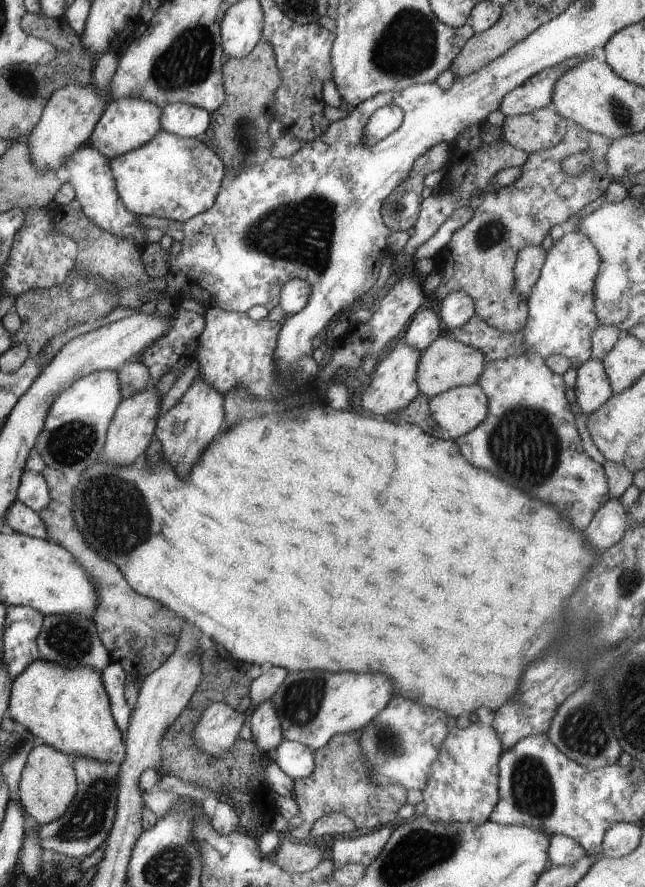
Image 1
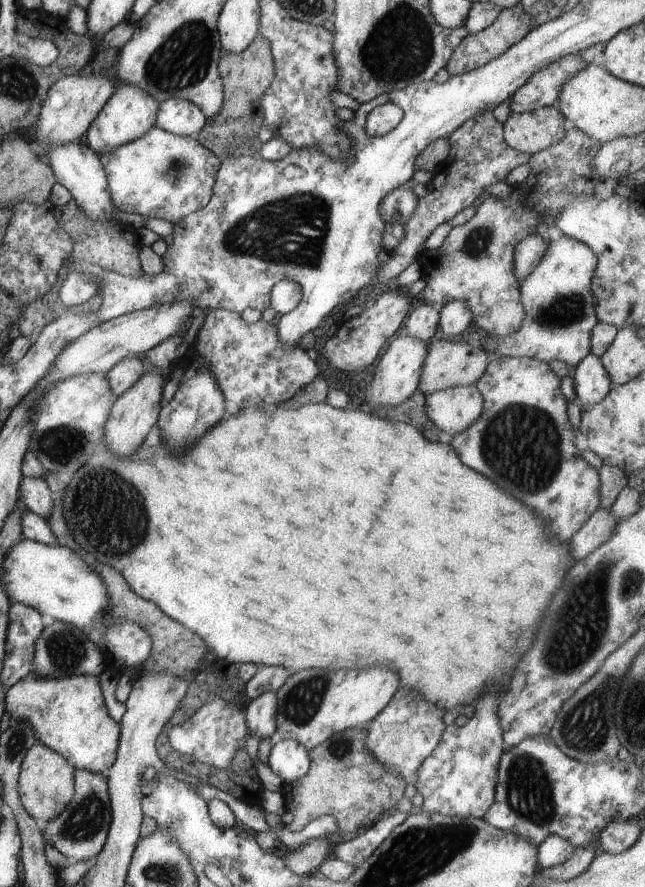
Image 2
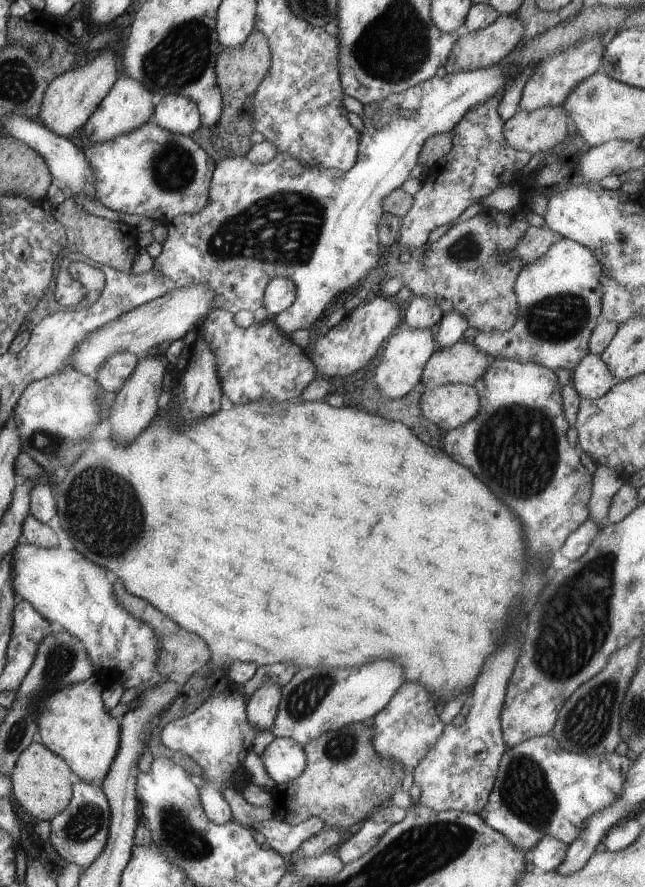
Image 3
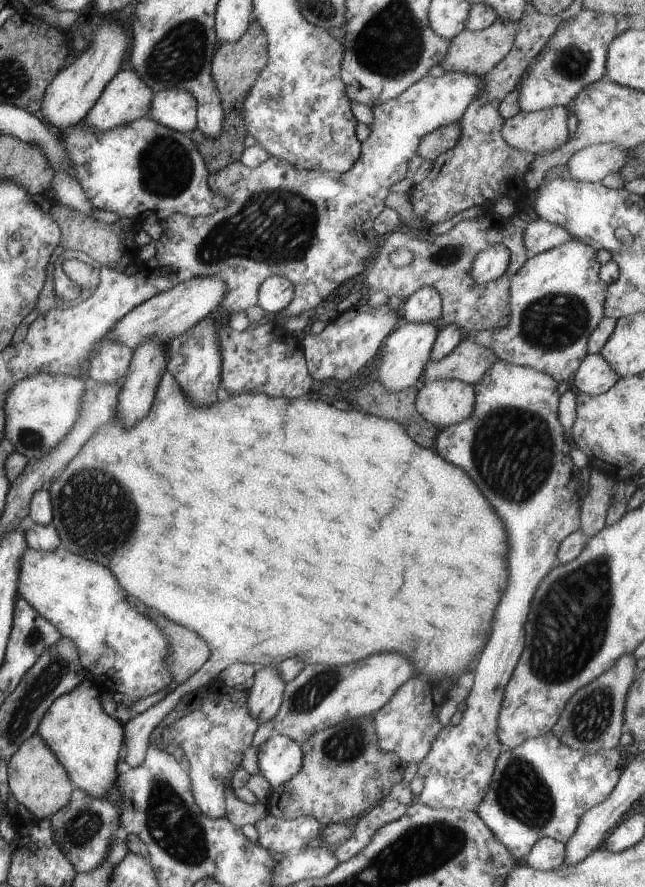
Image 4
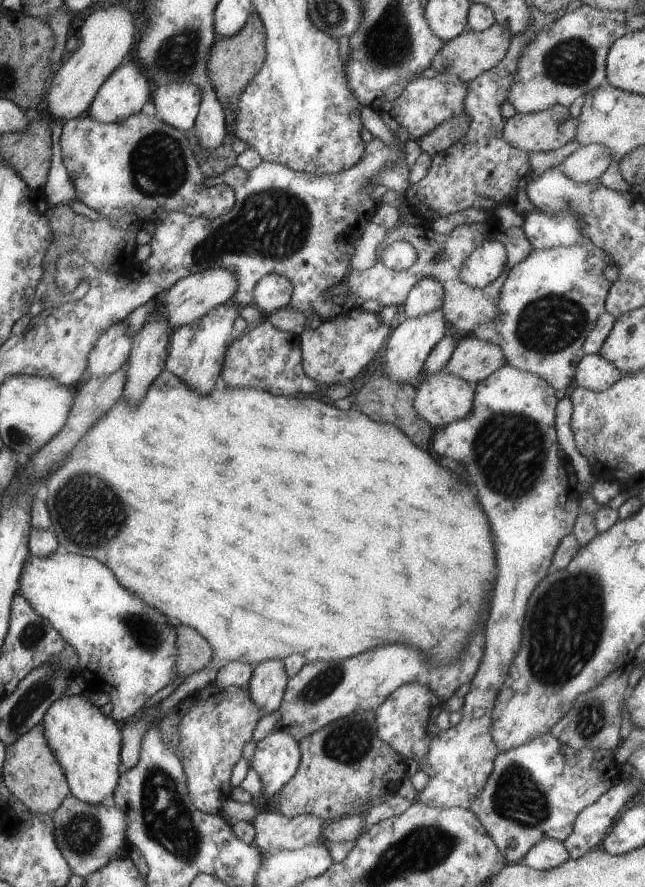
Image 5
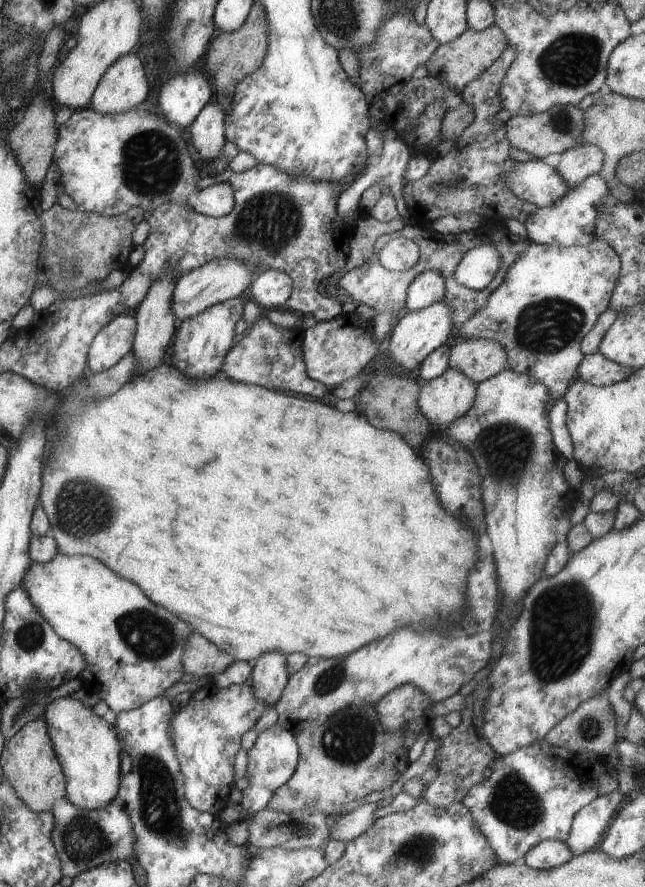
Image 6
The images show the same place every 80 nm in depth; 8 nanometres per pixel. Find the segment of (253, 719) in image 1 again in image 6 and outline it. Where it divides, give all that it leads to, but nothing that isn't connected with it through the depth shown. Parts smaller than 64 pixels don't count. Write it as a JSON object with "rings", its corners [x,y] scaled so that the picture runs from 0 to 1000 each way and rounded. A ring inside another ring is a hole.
{"rings":[[[434,733],[406,737],[391,753],[389,762],[394,782],[417,796],[426,796],[437,785],[448,767],[447,738]]]}

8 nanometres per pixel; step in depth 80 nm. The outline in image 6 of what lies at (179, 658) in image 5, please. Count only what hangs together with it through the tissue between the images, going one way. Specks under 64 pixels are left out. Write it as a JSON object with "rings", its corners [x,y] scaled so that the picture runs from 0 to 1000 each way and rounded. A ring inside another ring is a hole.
{"rings":[[[298,711],[295,715],[285,737],[282,737],[285,759],[299,760],[305,766],[315,762],[330,764],[335,760],[347,758],[363,746],[366,744],[357,737],[335,731],[305,711]]]}

